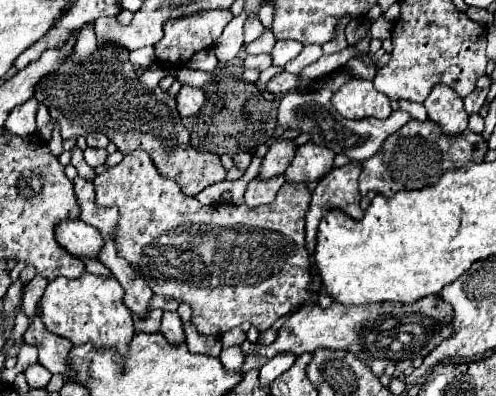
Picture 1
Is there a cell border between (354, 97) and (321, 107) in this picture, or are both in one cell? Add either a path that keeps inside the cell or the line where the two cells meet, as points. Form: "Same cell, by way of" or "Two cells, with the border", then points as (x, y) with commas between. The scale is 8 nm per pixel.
Two cells, with the border (333, 93), (331, 97), (332, 106), (344, 118), (350, 120), (369, 117), (385, 120), (395, 107)

